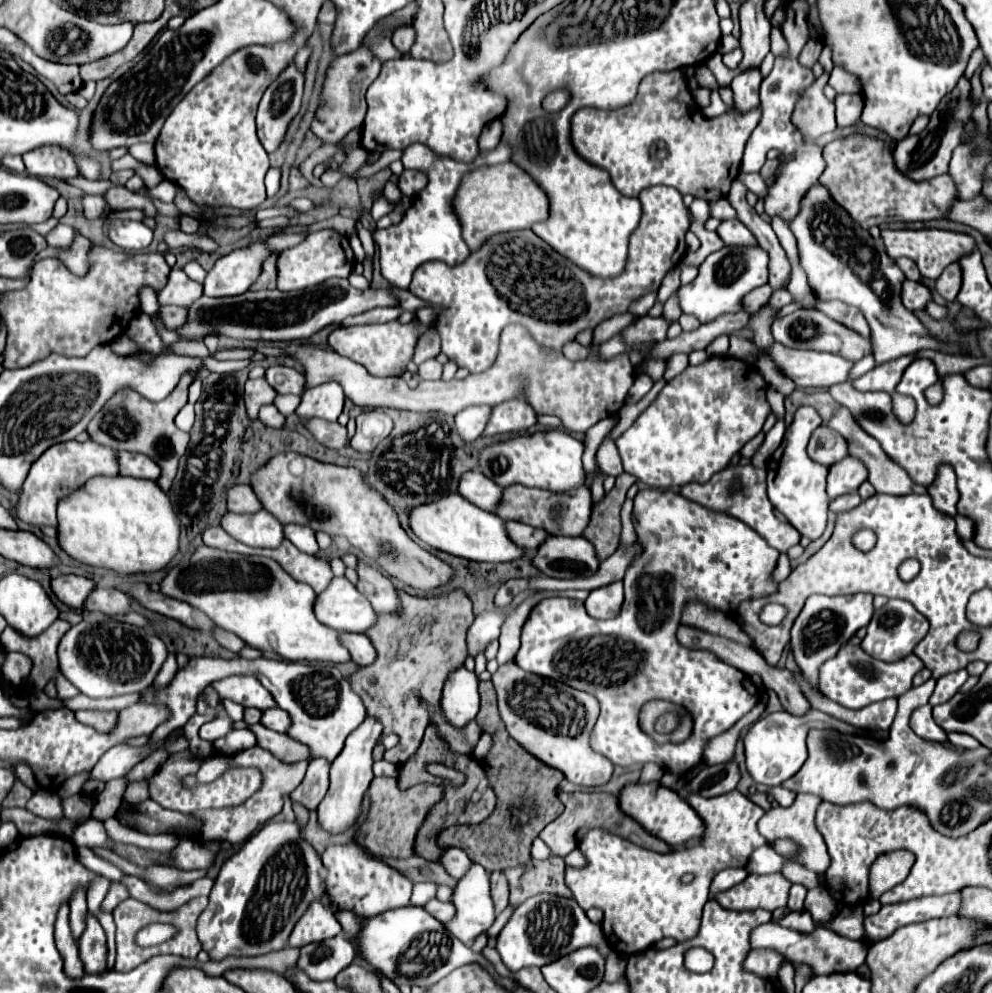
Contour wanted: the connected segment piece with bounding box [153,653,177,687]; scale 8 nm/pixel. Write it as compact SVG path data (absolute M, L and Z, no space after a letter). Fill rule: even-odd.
M169 653L153 685L159 685L159 687L165 687L165 685L167 685L167 683L169 683L171 679L173 679L175 671L177 671L177 661L175 661L175 655L173 655L173 653Z

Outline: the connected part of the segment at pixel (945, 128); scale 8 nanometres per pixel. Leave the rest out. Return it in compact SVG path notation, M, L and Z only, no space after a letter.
M961 77L957 87L951 93L947 93L947 97L943 97L939 107L933 111L929 125L919 135L907 135L905 139L897 141L893 157L895 157L897 169L903 171L905 177L911 177L913 181L925 181L925 179L933 179L947 173L951 153L961 143L963 127L971 119L971 113L973 113L969 93L971 93L971 83L965 77Z

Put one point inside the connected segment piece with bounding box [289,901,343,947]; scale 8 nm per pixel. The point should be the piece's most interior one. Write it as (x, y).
(318, 923)

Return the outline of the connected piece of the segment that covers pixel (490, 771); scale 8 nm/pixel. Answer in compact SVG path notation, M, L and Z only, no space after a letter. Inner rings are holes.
M491 681L479 683L479 695L481 695L481 711L477 713L475 721L483 733L489 733L493 737L493 747L483 759L483 769L497 795L497 805L495 811L491 813L491 819L487 817L487 821L479 825L457 825L443 829L443 833L439 833L437 837L437 845L441 849L459 847L471 857L473 863L479 863L487 869L487 873L493 873L499 869L525 865L531 859L529 851L533 839L543 831L545 825L549 825L563 813L563 803L557 797L557 787L563 781L563 773L537 761L515 739L507 735L497 711L497 697Z

